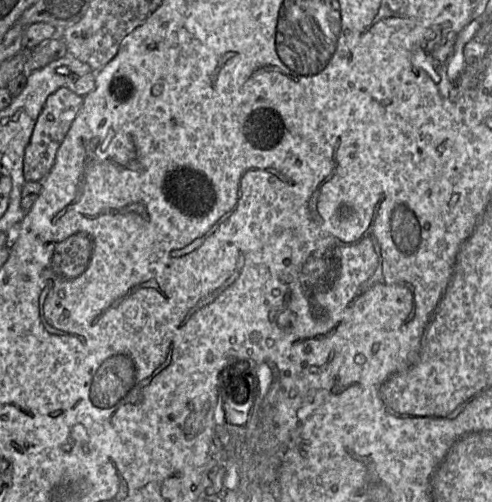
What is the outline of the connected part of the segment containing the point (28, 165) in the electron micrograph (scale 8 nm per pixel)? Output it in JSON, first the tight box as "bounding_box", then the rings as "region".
{"bounding_box":[23,87,83,181],"region":[[[62,87],[50,94],[37,118],[30,141],[25,148],[23,175],[26,181],[41,181],[54,165],[58,148],[83,105],[83,97]]]}

